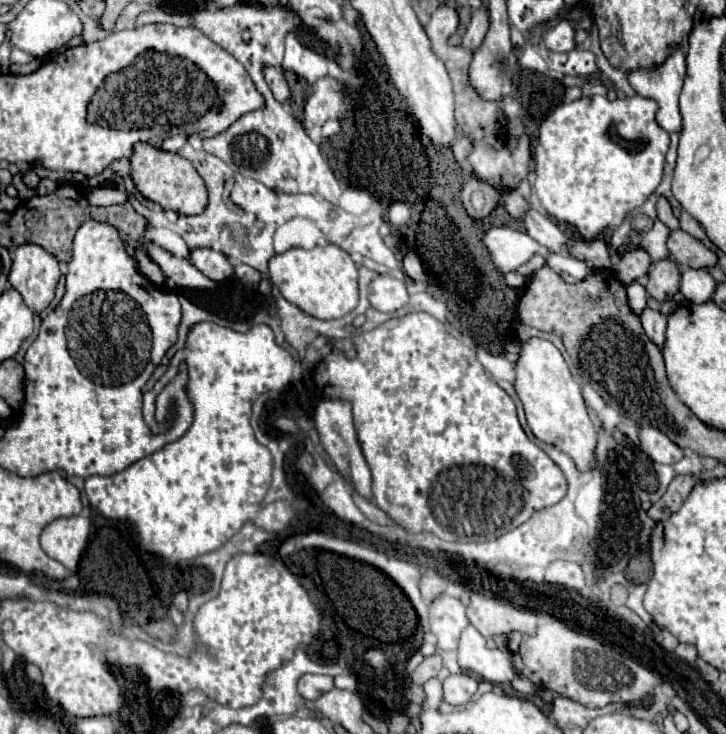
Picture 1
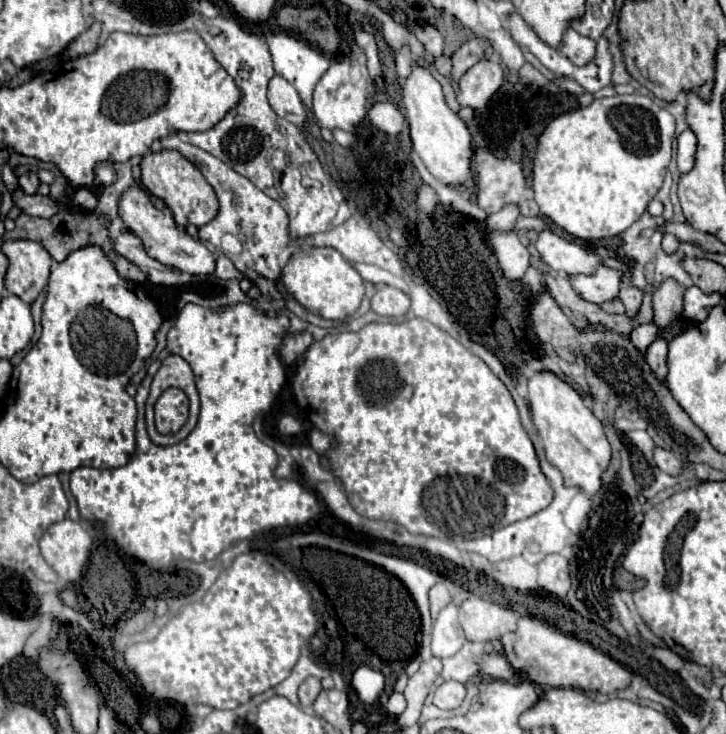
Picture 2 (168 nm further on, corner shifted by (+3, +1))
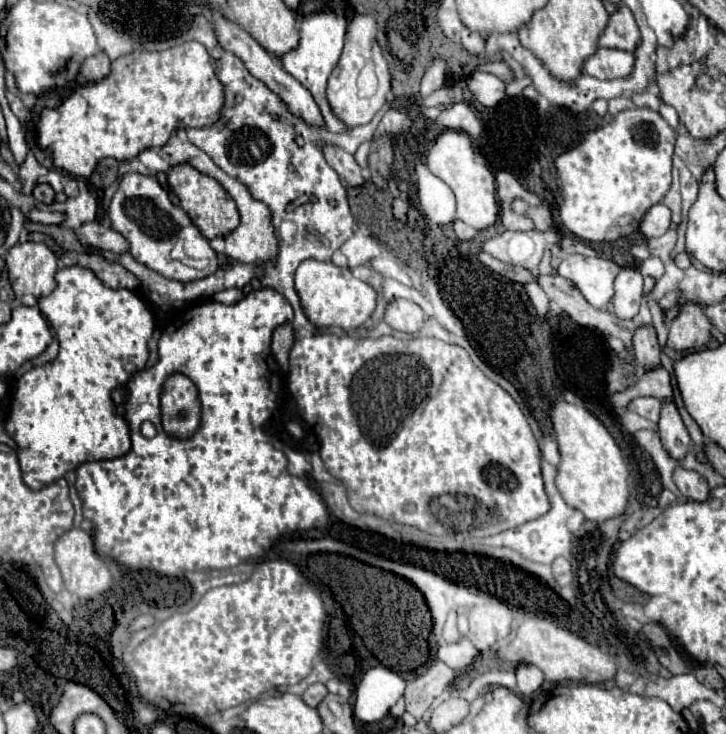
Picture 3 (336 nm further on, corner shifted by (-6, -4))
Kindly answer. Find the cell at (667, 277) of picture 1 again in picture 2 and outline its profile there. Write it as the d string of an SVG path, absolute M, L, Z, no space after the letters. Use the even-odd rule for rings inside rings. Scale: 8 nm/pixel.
M666 280L654 292L654 322L660 328L666 328L670 322L682 316L682 302L684 302L684 286L676 280Z

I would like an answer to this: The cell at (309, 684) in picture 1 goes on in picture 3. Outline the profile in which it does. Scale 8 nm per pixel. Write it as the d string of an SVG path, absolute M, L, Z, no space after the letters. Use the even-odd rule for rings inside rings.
M315 683L315 685L311 685L311 687L303 693L303 701L305 701L309 707L317 707L327 693L329 693L329 691L327 691L327 687L325 687L323 683Z

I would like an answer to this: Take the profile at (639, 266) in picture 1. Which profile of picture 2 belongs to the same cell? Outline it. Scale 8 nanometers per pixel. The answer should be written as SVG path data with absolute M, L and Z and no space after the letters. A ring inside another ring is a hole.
M624 286L620 290L620 300L622 300L624 308L626 308L626 316L634 318L638 314L638 310L640 310L640 304L642 304L642 292L638 288L634 288L634 286Z

